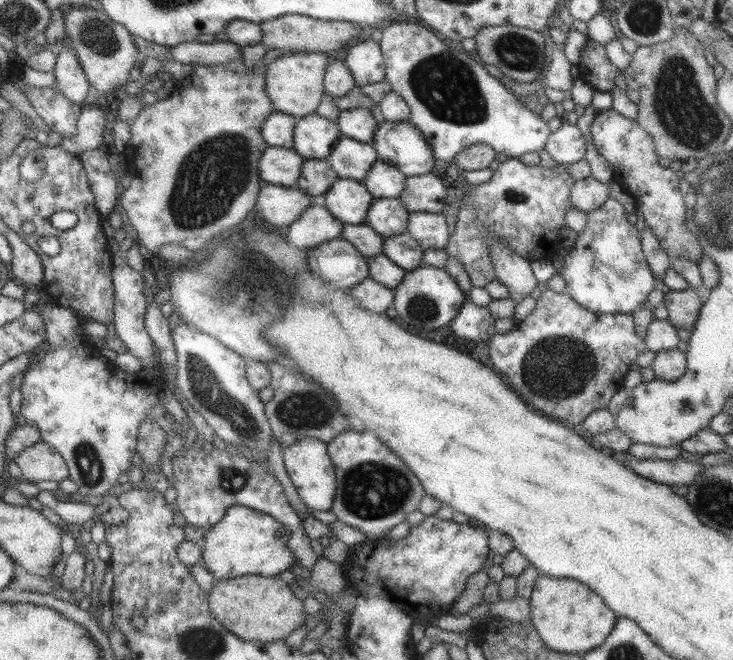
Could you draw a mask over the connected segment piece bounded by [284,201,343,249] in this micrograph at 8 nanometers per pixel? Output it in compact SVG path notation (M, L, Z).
M317 201L310 204L301 217L284 230L291 244L307 249L341 237L343 224L333 219L324 205Z

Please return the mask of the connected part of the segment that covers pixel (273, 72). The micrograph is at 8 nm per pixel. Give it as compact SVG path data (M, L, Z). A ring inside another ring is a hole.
M289 52L270 62L263 80L273 110L296 118L313 113L323 97L323 76L330 57L324 52Z

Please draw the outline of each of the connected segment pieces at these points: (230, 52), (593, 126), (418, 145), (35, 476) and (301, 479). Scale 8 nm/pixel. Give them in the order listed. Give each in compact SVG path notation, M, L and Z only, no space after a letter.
M191 41L168 47L168 60L191 65L212 65L241 59L238 45L228 41Z
M613 109L599 111L590 124L589 132L593 146L613 167L612 180L632 196L636 205L634 212L640 220L639 228L647 227L670 259L686 258L697 263L704 252L685 224L687 207L678 189L681 175L657 163L658 156L651 136L633 119L625 118Z
M384 121L379 124L373 135L371 145L376 150L379 159L393 165L406 177L427 174L427 172L430 172L435 160L430 144L409 121Z
M40 441L23 449L13 463L19 468L25 482L36 484L41 481L61 482L68 478L68 468L61 456L49 447L49 444Z
M303 436L291 446L283 448L282 460L291 486L297 491L302 503L309 509L330 510L337 484L331 459L327 455L327 443Z

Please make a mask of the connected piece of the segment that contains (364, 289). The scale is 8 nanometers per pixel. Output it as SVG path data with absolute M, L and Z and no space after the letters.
M368 276L360 283L353 285L348 293L361 308L374 313L384 313L394 299L394 289L387 288Z

